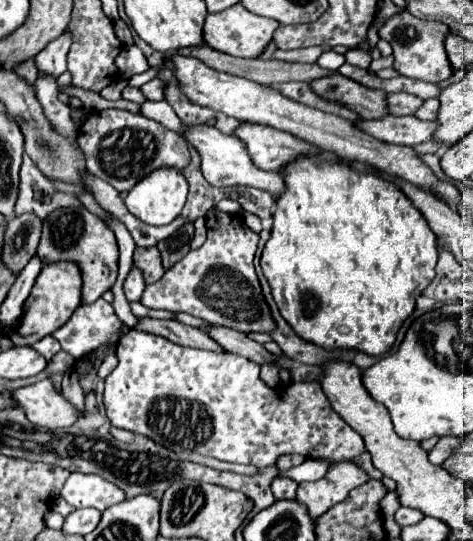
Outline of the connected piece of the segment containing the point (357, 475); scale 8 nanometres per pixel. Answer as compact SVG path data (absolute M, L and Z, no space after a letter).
M355 462L331 464L323 478L299 484L297 500L309 506L309 514L313 518L319 518L333 504L343 502L353 488L365 484L367 478L367 472L361 470Z

